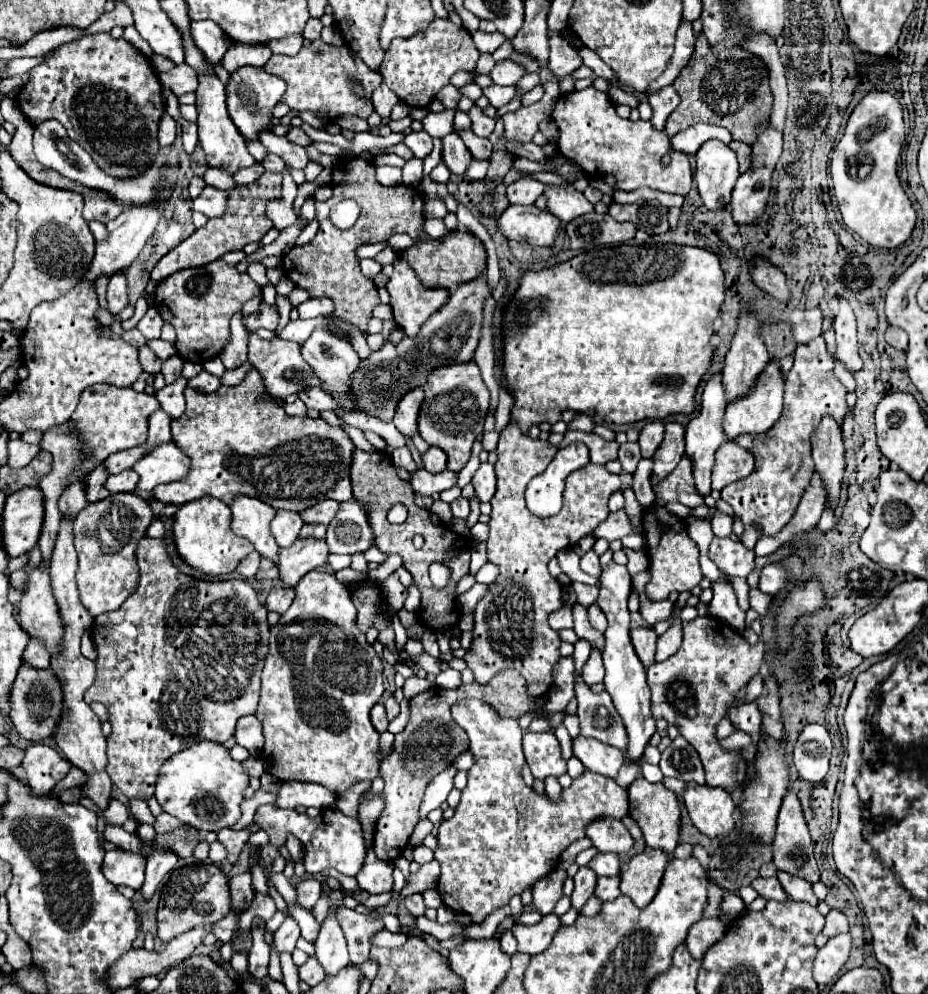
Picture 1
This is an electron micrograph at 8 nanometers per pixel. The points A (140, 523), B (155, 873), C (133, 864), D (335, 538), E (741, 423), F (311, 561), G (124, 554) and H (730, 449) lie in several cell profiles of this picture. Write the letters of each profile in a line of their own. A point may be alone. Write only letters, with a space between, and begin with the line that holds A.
A G
B
C
D
E
F
H

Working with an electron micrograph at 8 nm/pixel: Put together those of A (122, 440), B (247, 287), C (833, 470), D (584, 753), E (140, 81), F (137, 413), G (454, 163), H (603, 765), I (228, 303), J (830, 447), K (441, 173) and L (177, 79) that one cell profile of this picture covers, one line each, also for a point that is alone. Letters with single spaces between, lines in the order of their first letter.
A F
B I
C J
D H
E
G
K
L

